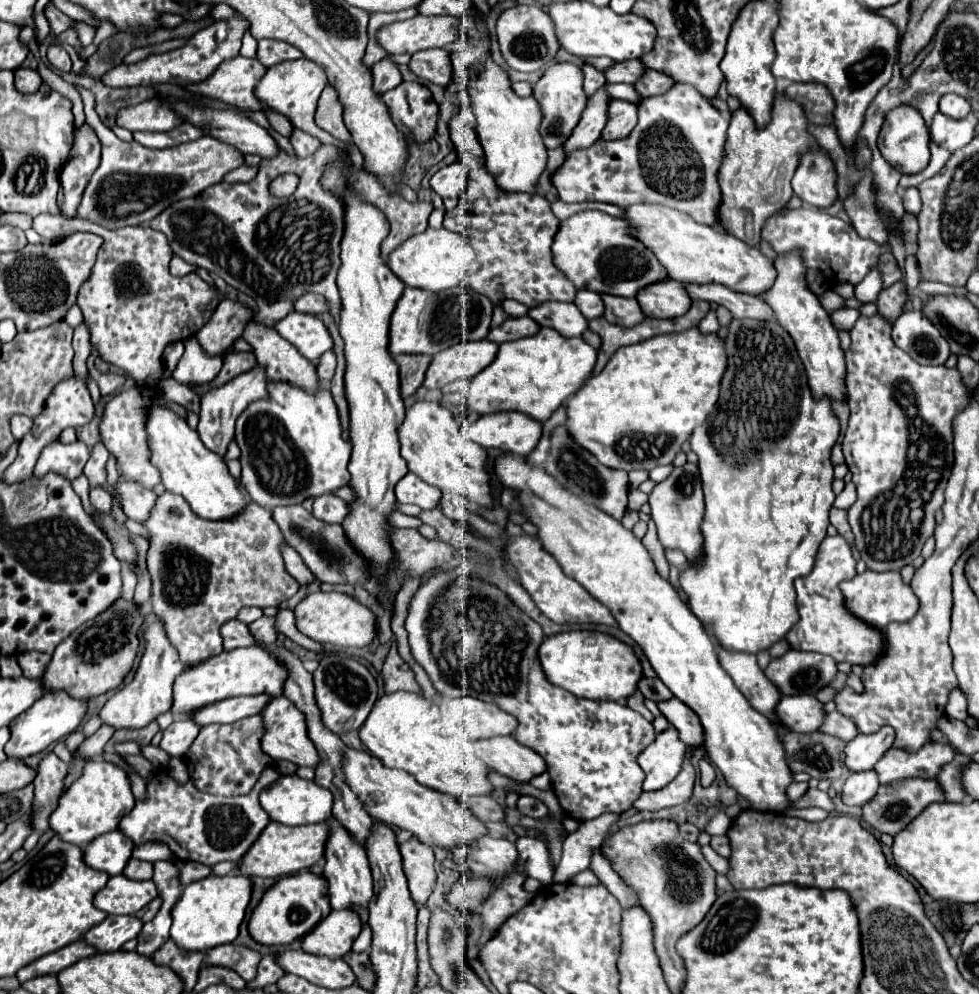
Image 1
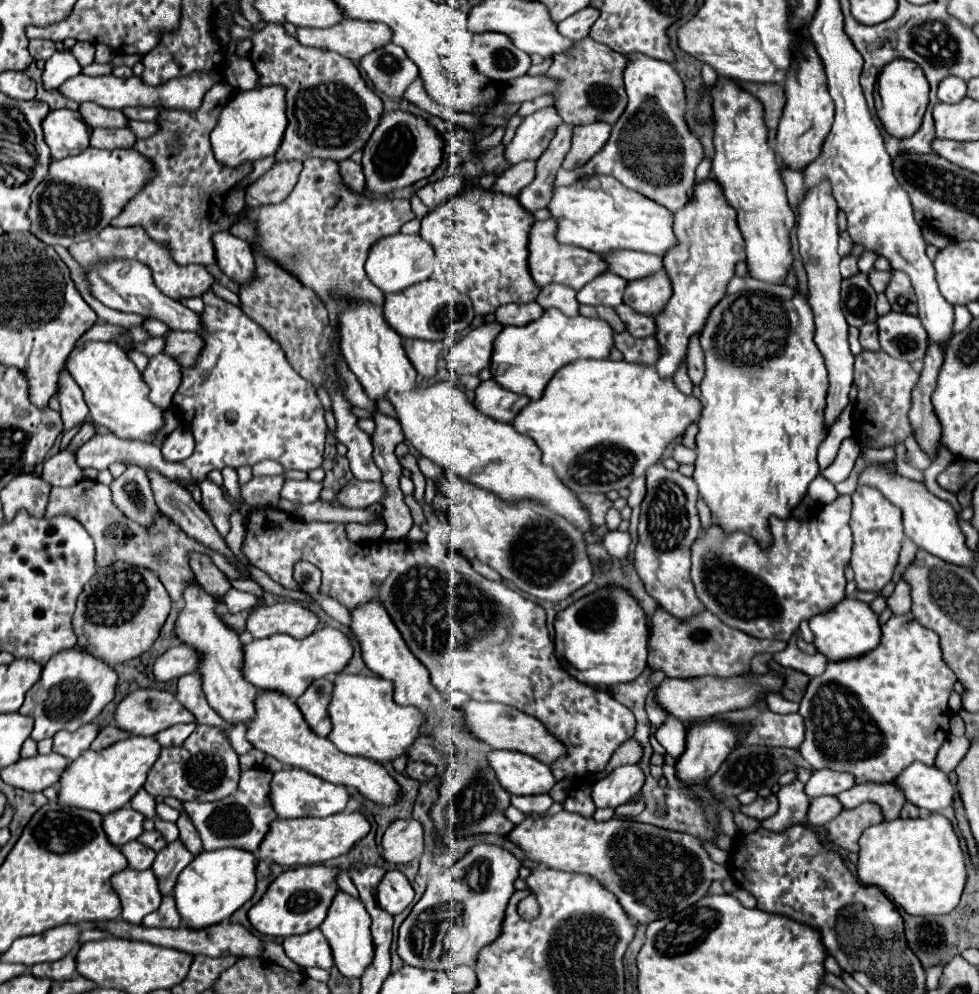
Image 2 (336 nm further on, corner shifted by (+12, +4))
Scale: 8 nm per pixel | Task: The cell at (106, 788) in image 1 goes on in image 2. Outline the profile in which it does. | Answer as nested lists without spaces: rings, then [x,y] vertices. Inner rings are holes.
[[[130,736],[128,740],[120,740],[120,742],[104,748],[104,750],[98,750],[98,752],[96,750],[86,750],[86,752],[82,752],[82,756],[78,760],[70,762],[68,768],[60,776],[58,804],[66,804],[66,806],[72,806],[72,808],[86,808],[86,810],[98,812],[102,816],[124,808],[130,802],[130,798],[144,786],[146,774],[152,768],[152,764],[156,762],[158,754],[160,754],[160,744],[156,742],[154,736]]]

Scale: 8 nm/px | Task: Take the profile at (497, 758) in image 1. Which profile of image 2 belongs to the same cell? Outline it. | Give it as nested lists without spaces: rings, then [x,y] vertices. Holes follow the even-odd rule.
[[[492,750],[490,756],[486,756],[486,760],[494,770],[500,786],[508,794],[516,794],[516,796],[542,794],[542,792],[550,792],[550,788],[556,784],[546,764],[522,752]]]

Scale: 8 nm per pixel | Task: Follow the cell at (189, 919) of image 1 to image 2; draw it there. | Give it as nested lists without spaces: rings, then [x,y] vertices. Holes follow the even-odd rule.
[[[224,848],[218,852],[202,852],[196,856],[178,876],[174,888],[176,908],[182,916],[182,926],[186,928],[208,928],[210,924],[220,924],[228,920],[246,900],[254,896],[256,890],[256,862],[246,850]]]

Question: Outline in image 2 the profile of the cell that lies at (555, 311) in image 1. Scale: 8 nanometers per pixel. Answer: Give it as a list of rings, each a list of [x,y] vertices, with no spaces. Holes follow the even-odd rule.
[[[550,284],[540,290],[540,296],[536,300],[544,310],[548,308],[558,308],[566,316],[578,316],[578,300],[576,300],[576,290],[562,286],[562,284]]]

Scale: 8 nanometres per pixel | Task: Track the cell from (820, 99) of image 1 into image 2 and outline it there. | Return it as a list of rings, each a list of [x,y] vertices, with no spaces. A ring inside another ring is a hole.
[[[742,82],[740,84],[746,92],[754,94],[764,104],[764,120],[768,128],[776,128],[780,122],[780,116],[784,112],[784,86],[780,84],[754,84],[754,82]]]

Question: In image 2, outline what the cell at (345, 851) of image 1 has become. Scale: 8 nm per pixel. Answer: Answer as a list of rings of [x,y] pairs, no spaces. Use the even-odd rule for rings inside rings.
[[[340,890],[332,900],[326,920],[320,924],[320,930],[324,932],[324,936],[332,948],[336,968],[344,976],[360,978],[364,968],[372,962],[372,956],[374,956],[374,946],[372,946],[372,936],[370,936],[370,914],[366,912],[362,900]]]

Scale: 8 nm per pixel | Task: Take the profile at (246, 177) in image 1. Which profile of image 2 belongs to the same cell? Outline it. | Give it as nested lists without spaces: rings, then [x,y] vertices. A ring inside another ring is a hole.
[[[128,122],[128,128],[136,134],[136,138],[150,138],[158,132],[158,124],[156,122]]]

